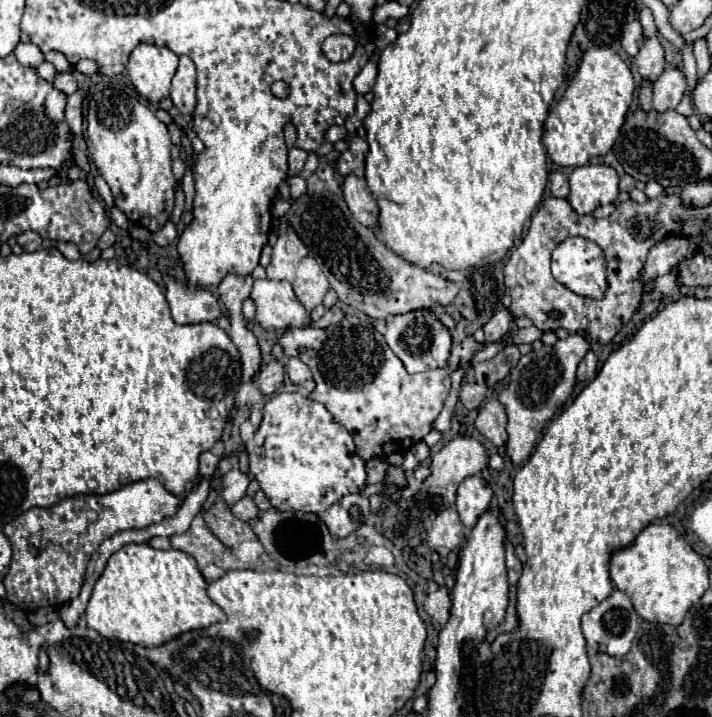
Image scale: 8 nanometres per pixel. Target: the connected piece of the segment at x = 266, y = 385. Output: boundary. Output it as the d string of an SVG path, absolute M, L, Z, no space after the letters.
M273 360L269 362L267 366L261 368L261 374L259 374L259 388L265 396L271 396L281 384L283 384L283 378L285 378L285 368L281 362Z

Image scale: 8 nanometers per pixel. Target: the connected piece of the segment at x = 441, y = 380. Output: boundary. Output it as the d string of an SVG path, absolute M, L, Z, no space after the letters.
M345 316L339 324L329 328L305 326L305 328L283 330L277 336L277 342L281 344L285 358L299 358L311 368L317 386L309 398L325 404L325 408L333 414L333 418L353 434L357 452L363 460L369 460L373 456L385 456L393 450L403 450L401 444L407 438L409 446L421 442L433 430L433 422L437 420L451 388L451 376L449 370L445 368L409 374L401 364L401 360L387 346L383 334L377 332L371 326L371 322L361 322L355 316Z

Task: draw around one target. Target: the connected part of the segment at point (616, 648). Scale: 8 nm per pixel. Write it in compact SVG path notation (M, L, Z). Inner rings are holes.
M617 588L611 592L611 596L607 596L601 604L597 604L593 610L589 610L581 618L581 628L583 628L589 648L605 652L609 656L625 656L629 652L639 624L641 624L641 618L635 612L631 600Z

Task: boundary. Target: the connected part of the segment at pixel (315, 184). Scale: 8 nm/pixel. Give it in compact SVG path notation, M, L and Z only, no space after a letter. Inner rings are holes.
M321 162L319 168L307 178L307 194L299 196L291 204L287 222L317 258L331 288L339 294L339 300L351 308L363 310L371 318L387 318L417 308L435 310L437 306L451 304L459 292L455 282L409 264L391 252L371 228L361 226L349 212L339 182L333 176L333 168L327 162Z

